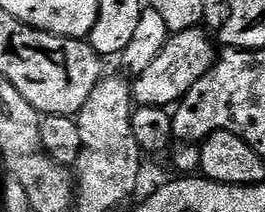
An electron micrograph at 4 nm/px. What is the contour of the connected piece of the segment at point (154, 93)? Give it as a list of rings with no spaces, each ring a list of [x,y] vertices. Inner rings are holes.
[[[194,28],[170,35],[153,64],[134,79],[133,98],[139,106],[174,107],[186,96],[189,88],[197,84],[197,80],[201,80],[215,67],[217,49],[215,50],[210,36],[206,33],[211,35],[206,29]]]

